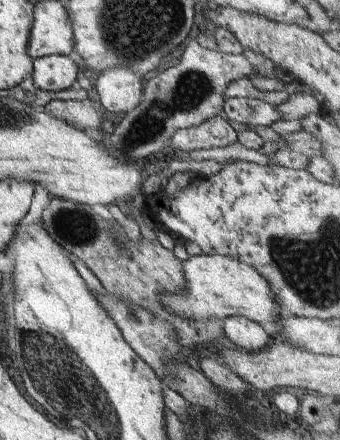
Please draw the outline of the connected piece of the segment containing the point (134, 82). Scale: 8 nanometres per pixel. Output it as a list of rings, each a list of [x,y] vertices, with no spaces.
[[[128,66],[107,69],[93,86],[109,113],[125,114],[141,104],[145,80]]]

